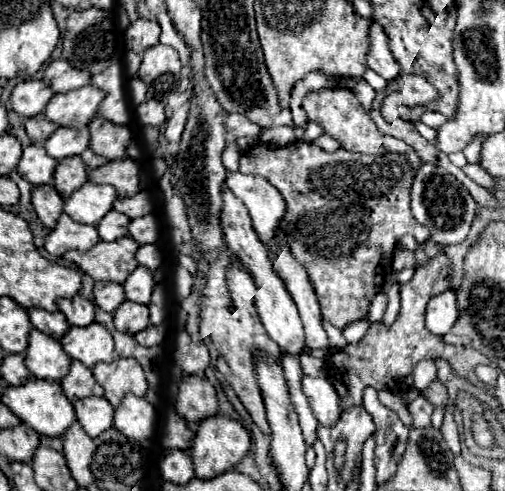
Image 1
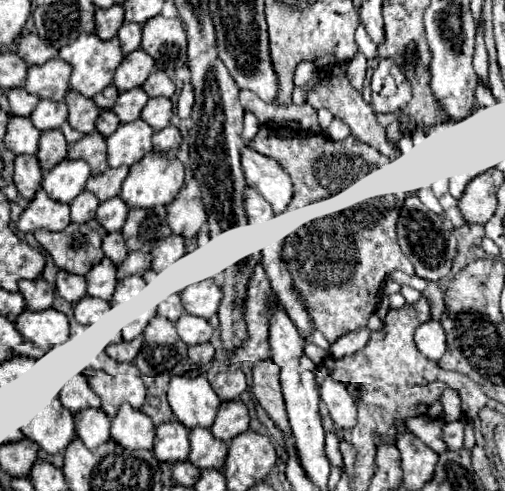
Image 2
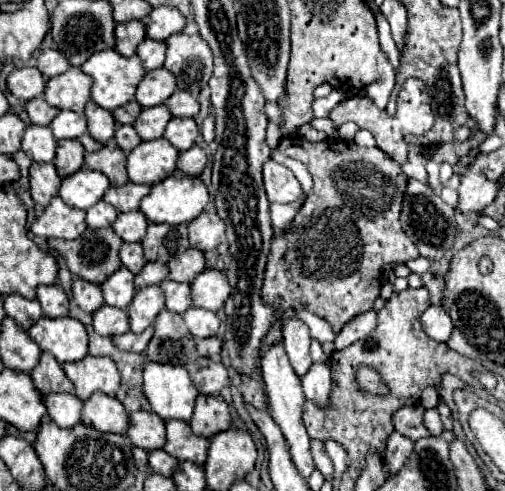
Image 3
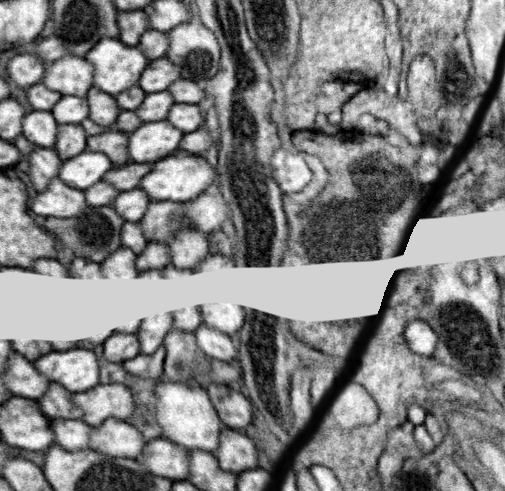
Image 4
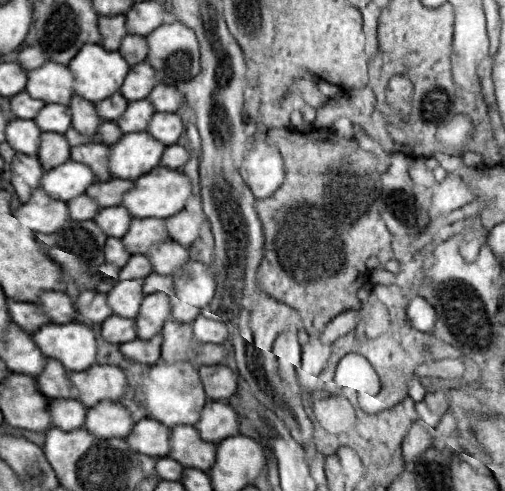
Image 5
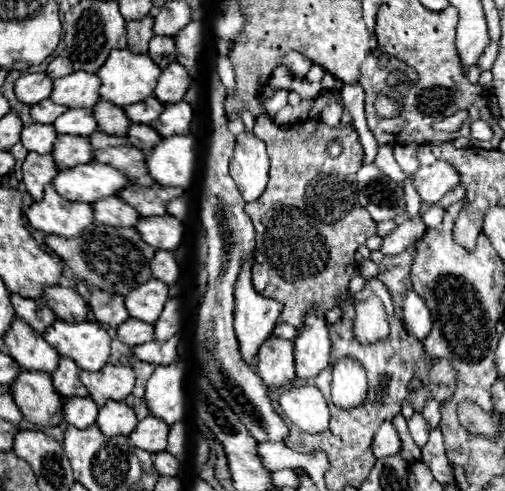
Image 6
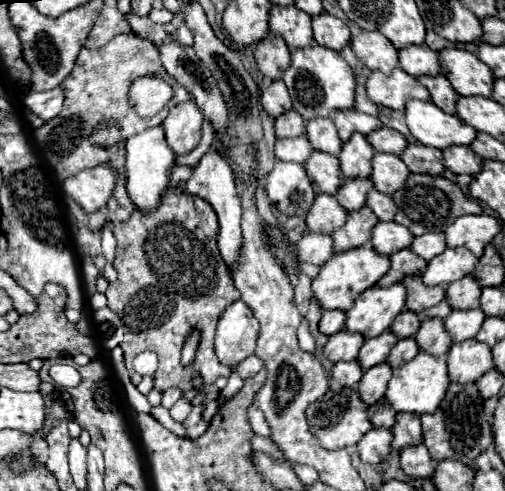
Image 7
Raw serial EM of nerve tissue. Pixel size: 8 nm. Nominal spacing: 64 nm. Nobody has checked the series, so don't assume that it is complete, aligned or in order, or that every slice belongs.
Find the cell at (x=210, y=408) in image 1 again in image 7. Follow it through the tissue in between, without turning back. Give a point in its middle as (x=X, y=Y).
(x=272, y=54)

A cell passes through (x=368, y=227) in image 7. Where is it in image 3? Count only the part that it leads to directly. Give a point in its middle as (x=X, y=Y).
(x=163, y=241)

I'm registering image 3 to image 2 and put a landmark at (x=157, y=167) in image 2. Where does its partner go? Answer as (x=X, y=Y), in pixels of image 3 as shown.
(x=183, y=186)

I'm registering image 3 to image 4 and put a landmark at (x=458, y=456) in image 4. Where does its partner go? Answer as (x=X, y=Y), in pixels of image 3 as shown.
(x=468, y=440)

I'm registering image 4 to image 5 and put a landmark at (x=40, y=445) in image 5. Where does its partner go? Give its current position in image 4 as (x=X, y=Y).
(x=38, y=463)

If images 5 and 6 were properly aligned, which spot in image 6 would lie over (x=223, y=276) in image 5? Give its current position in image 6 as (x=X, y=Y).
(x=213, y=283)

